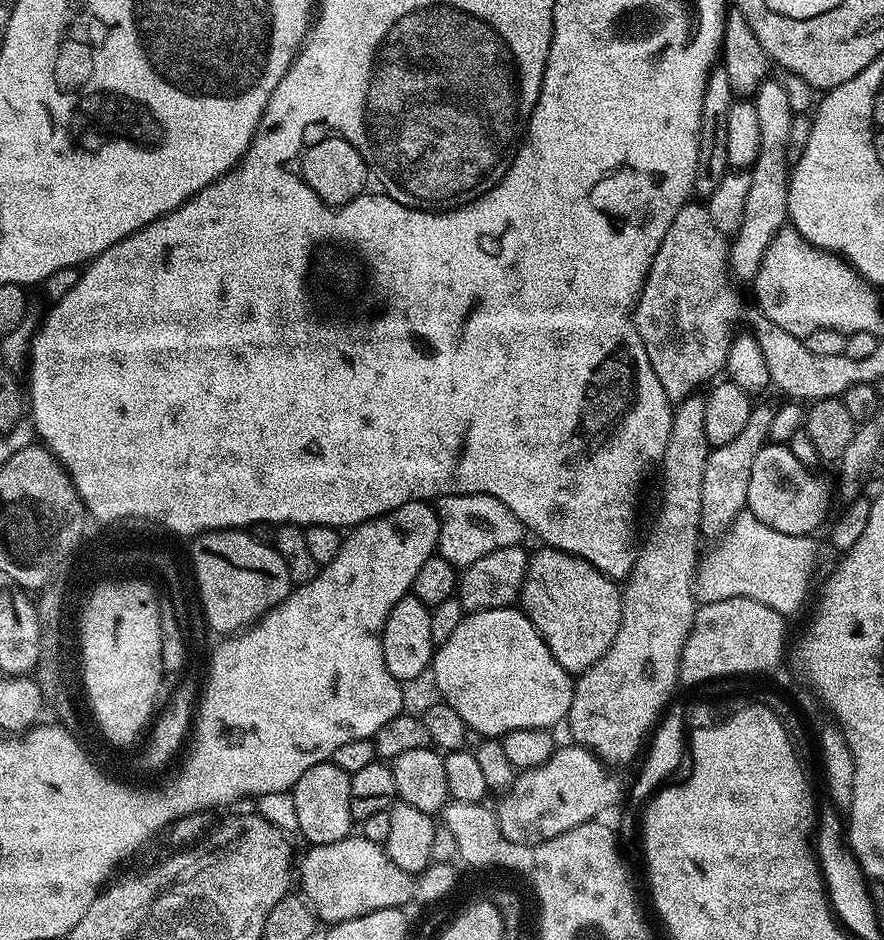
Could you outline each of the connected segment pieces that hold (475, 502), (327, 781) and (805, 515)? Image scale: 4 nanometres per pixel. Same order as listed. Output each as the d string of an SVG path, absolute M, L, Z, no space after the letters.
M442 496L435 501L434 507L440 519L438 554L458 570L468 568L478 562L478 558L486 558L486 554L494 554L494 550L520 544L526 536L526 529L519 518L493 496Z
M331 762L310 766L290 791L294 810L298 813L299 835L305 836L309 845L330 844L353 835L352 776L349 772L338 770L338 766Z
M771 442L765 444L762 450L758 450L758 458L754 458L754 466L750 466L750 490L748 491L747 511L754 514L754 518L758 518L758 522L766 522L766 526L770 526L774 530L778 530L782 534L794 534L795 536L812 536L815 528L823 522L828 516L828 492L830 496L830 488L823 484L818 477L814 476L809 469L799 464L798 459L794 458L794 454L788 449L787 444L773 444Z

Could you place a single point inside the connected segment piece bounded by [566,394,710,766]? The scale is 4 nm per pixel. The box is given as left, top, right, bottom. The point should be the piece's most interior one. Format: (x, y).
(622, 697)

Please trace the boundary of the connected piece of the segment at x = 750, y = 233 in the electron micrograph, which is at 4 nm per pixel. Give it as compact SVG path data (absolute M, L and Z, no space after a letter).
M775 78L766 79L762 86L758 86L754 103L758 110L758 158L750 169L750 189L746 194L742 223L729 243L729 269L735 277L737 275L748 281L755 279L766 249L788 220L788 150L790 127L794 118L792 100L788 97L787 90Z

